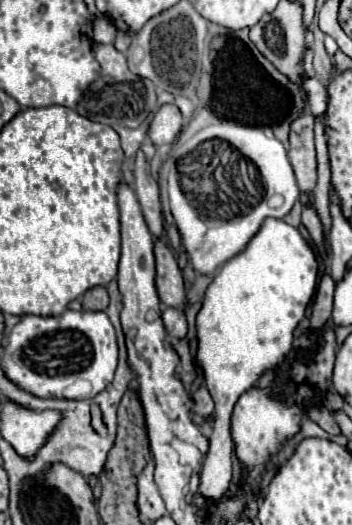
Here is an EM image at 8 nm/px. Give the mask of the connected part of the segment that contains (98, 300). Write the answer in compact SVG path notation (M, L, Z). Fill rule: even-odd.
M96 286L96 288L88 290L88 292L82 296L82 308L84 308L84 310L90 310L90 312L106 310L106 308L108 308L108 292L106 292L102 286Z

